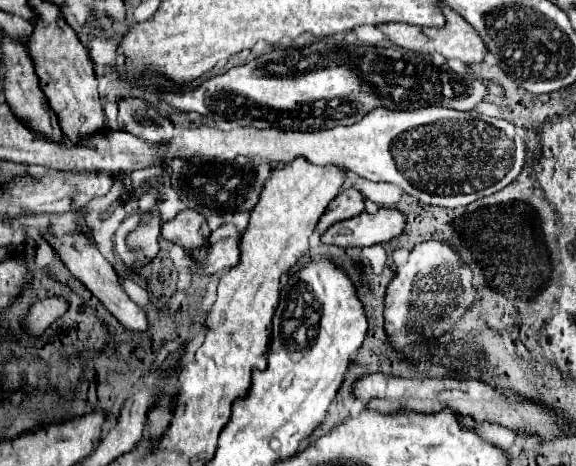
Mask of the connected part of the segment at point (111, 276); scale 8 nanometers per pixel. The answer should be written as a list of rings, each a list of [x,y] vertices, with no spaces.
[[[46,230],[44,234],[46,234],[46,240],[50,242],[50,246],[60,254],[62,262],[68,266],[68,270],[108,308],[108,312],[110,312],[112,316],[118,318],[118,322],[120,322],[122,326],[126,326],[128,330],[134,330],[134,332],[146,332],[146,330],[150,328],[144,310],[140,310],[140,308],[130,300],[130,296],[124,292],[124,288],[122,288],[122,284],[120,284],[120,278],[118,278],[116,270],[114,270],[112,264],[100,254],[100,250],[96,248],[96,244],[94,244],[90,238],[82,236],[80,232],[78,232],[78,236],[66,234],[66,236],[62,236],[62,238],[52,236],[48,230]]]

